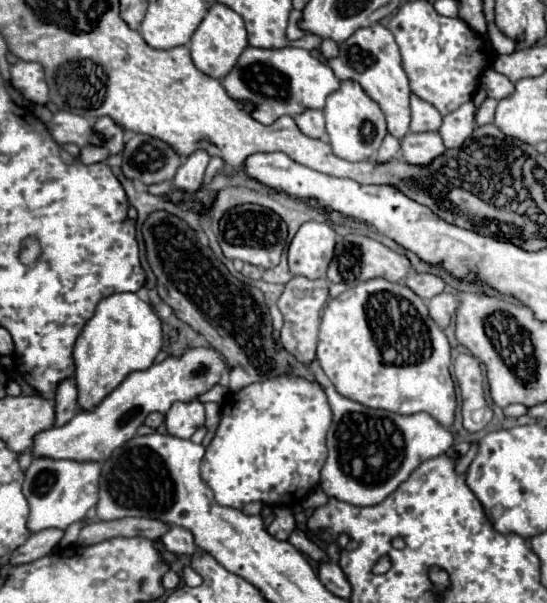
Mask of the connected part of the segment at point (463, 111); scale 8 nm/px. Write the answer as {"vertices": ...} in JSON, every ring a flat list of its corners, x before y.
{"vertices":[[466,102,462,104,458,110,450,112,448,116,444,116,442,128,440,128,440,136,444,140,446,148,454,148,454,146,462,146,462,142,472,134,474,130,474,102]]}

